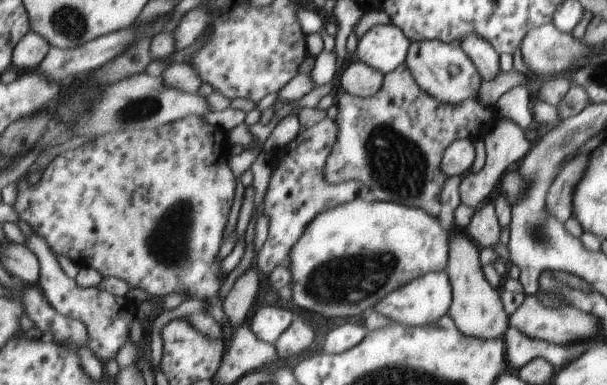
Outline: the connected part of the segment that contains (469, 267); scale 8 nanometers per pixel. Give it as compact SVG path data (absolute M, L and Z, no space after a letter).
M456 232L456 236L450 238L448 261L442 268L442 272L447 274L448 280L451 282L451 306L447 315L455 322L459 331L464 336L472 336L472 338L480 338L480 340L500 338L508 326L506 324L508 316L502 310L498 292L494 288L490 288L490 284L482 276L482 270L478 266L478 252L464 234Z

